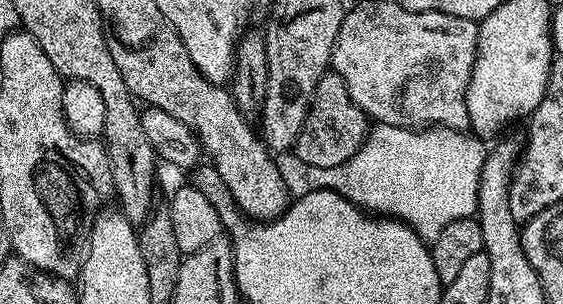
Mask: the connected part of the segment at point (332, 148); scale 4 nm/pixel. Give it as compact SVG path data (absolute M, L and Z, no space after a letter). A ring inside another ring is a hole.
M328 71L322 77L314 92L314 101L310 104L310 114L306 117L304 127L298 136L296 154L300 160L310 169L323 169L324 167L336 167L366 142L372 128L371 118L348 95L348 87L342 82L342 77L333 71Z

